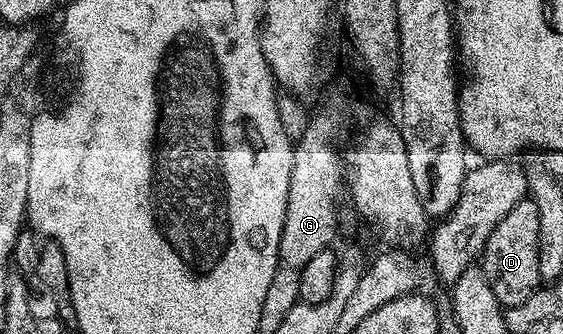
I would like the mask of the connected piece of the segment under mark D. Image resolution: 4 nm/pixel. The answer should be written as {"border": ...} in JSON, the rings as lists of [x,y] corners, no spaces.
{"border":[[[524,199],[521,203],[517,203],[517,207],[513,207],[513,211],[509,211],[509,215],[505,215],[505,219],[501,219],[497,227],[493,227],[481,254],[481,268],[493,295],[499,300],[504,310],[513,309],[516,305],[525,303],[525,299],[529,299],[532,293],[540,288],[539,224],[537,223],[537,207],[531,200]]]}

